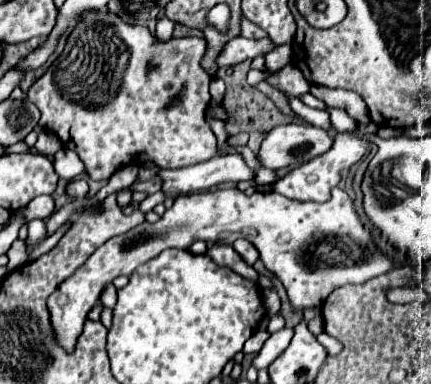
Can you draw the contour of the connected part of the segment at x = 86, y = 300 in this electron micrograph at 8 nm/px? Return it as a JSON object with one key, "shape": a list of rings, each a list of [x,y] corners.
{"shape":[[[343,188],[333,190],[333,198],[329,202],[295,202],[289,200],[277,192],[255,192],[253,196],[247,196],[243,192],[235,190],[215,190],[215,192],[193,192],[183,194],[175,198],[175,204],[161,216],[159,222],[149,224],[143,222],[135,226],[131,232],[115,236],[107,240],[99,250],[93,252],[93,256],[71,276],[67,282],[63,282],[55,294],[51,294],[49,300],[49,312],[51,320],[55,324],[55,332],[59,332],[59,342],[65,350],[71,350],[75,346],[77,336],[83,332],[83,324],[87,320],[87,314],[91,308],[101,300],[101,292],[107,284],[111,284],[117,276],[131,276],[139,266],[155,258],[165,248],[189,248],[193,242],[217,242],[217,244],[233,244],[235,240],[245,238],[249,240],[261,254],[261,260],[265,268],[283,282],[291,306],[299,312],[311,306],[323,304],[323,300],[331,294],[331,290],[343,286],[343,284],[363,284],[379,274],[389,272],[395,268],[395,262],[373,242],[371,232],[361,222],[359,214],[355,212],[355,204],[351,196]]]}

